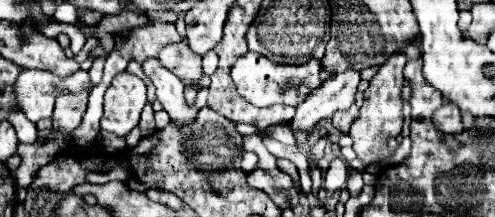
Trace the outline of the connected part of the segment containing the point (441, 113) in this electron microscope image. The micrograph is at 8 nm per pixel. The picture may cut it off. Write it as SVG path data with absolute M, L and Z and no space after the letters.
M443 104L435 114L433 114L433 124L437 130L445 134L455 134L463 132L463 122L461 122L461 112L455 104Z

